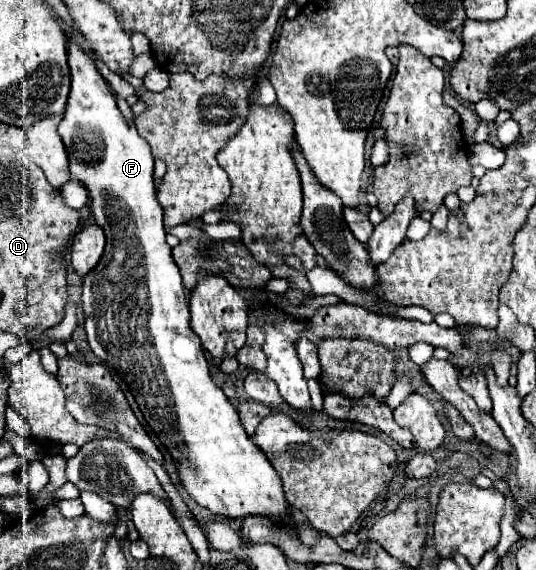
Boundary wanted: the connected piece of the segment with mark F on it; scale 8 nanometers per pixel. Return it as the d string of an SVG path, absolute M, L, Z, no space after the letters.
M69 39L67 43L67 57L69 57L69 69L71 69L71 91L69 91L69 99L67 99L67 109L65 109L65 117L63 121L59 123L59 135L67 147L67 155L69 155L69 163L71 163L71 179L73 181L81 181L87 185L89 189L89 197L91 197L91 211L93 211L93 217L97 221L97 225L105 231L105 237L107 237L107 247L105 247L105 253L99 261L99 265L83 279L83 309L85 309L85 331L89 335L87 343L91 347L91 351L95 353L95 357L103 359L105 365L113 367L121 379L127 383L129 391L133 393L147 425L151 427L151 431L157 435L159 443L171 453L173 461L175 461L175 469L177 469L177 475L179 475L179 481L181 485L187 489L187 493L191 495L191 499L195 499L197 505L209 509L211 513L215 515L221 515L221 517L231 517L231 519L245 519L249 515L263 515L263 517L269 517L273 519L275 523L283 523L283 525L291 525L291 517L289 517L289 503L285 499L285 493L283 493L283 483L281 483L281 477L277 475L277 471L271 467L271 463L267 461L265 453L261 449L257 449L257 445L245 435L245 429L241 427L241 421L239 421L239 415L237 415L237 409L233 407L233 403L223 395L223 391L211 381L209 377L209 365L207 365L207 359L203 355L203 349L201 349L201 341L197 339L197 335L193 333L191 329L191 317L189 317L189 303L187 303L187 291L183 287L183 281L181 281L181 275L179 275L179 267L175 265L173 257L171 257L171 247L165 243L165 227L163 227L163 211L161 211L161 205L157 201L157 195L155 195L155 181L153 181L153 155L151 155L151 147L145 139L139 137L139 133L135 131L135 125L133 121L127 121L117 103L115 103L115 95L109 87L109 83L101 77L101 73L97 71L91 55L75 41Z

